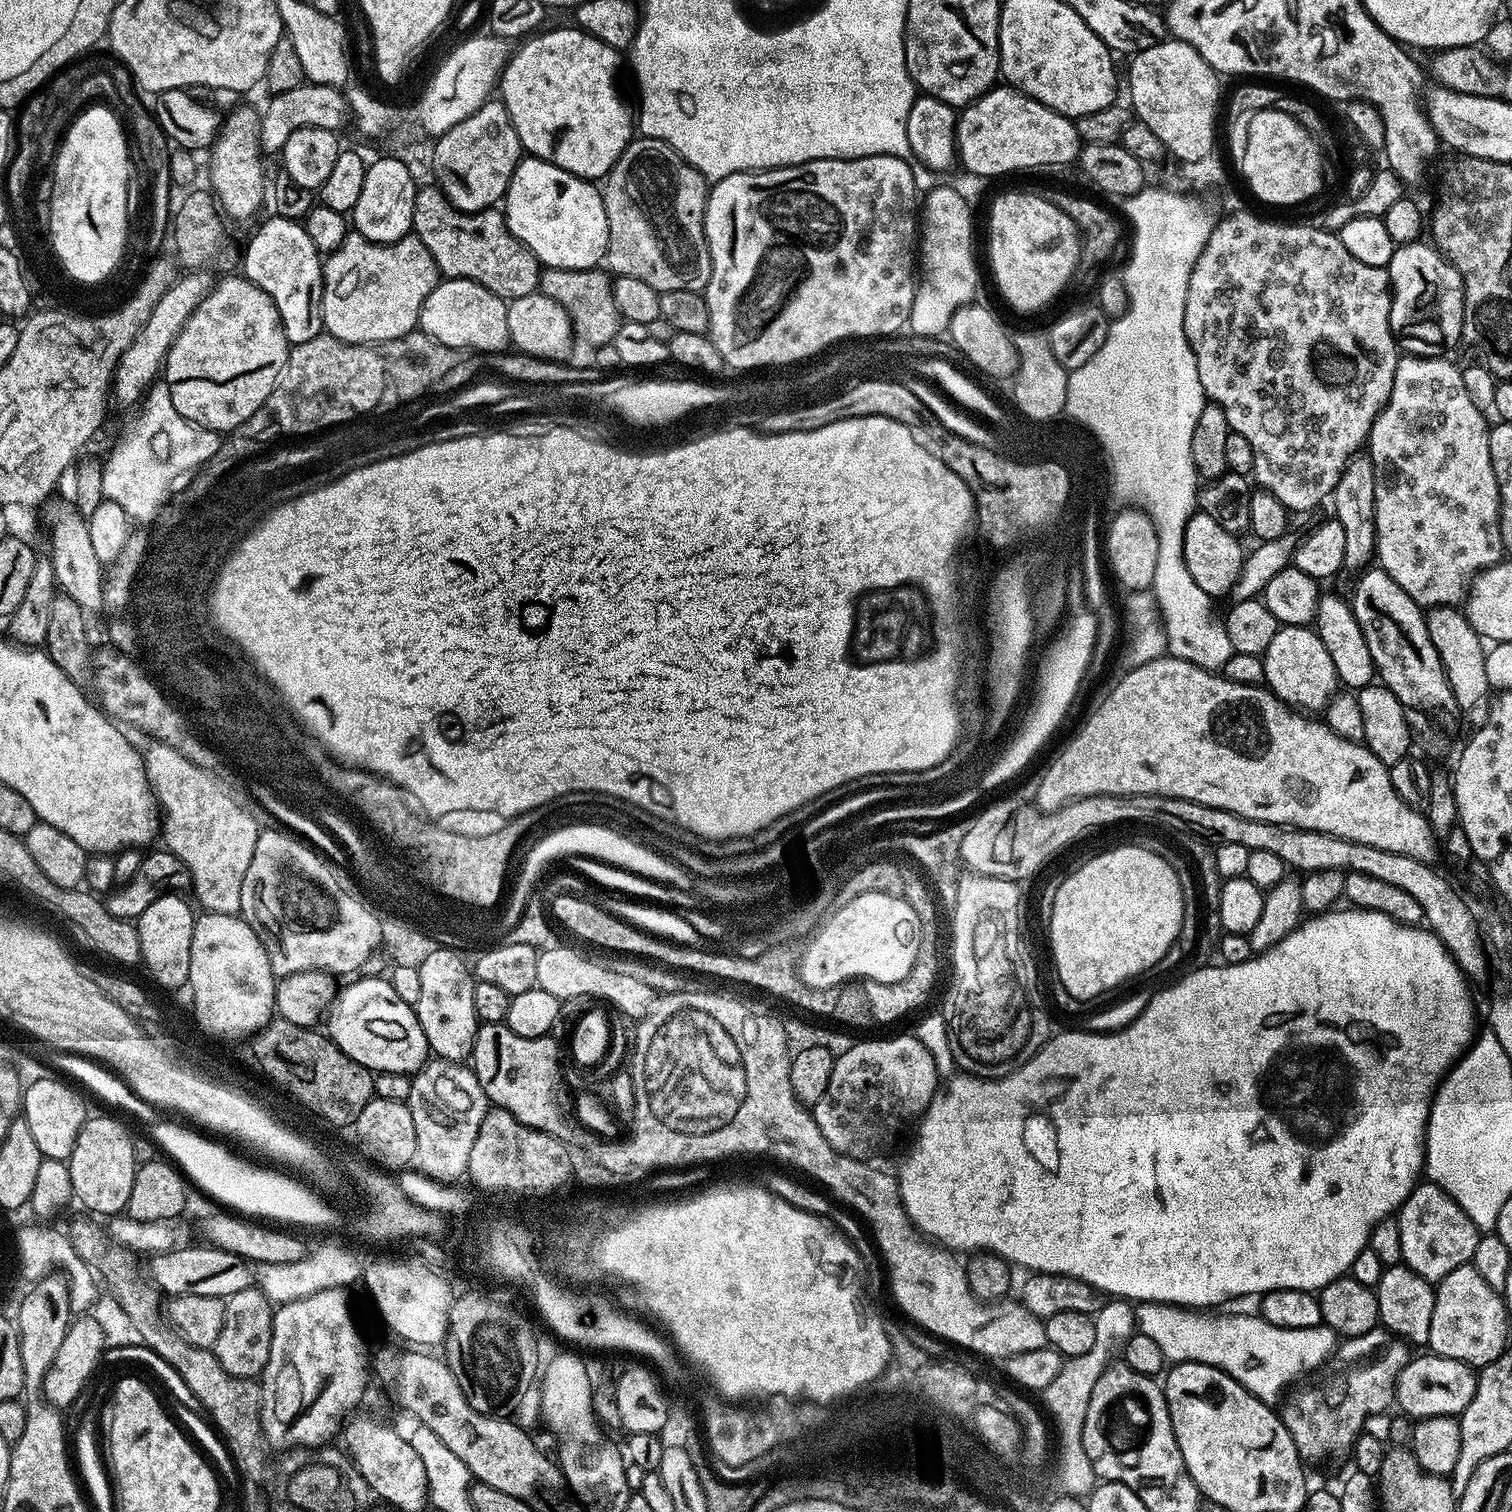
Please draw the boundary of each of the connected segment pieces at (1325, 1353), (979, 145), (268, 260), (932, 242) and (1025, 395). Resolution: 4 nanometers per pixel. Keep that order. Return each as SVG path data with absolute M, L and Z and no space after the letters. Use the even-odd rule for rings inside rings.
M1140 1302L1135 1305L1135 1323L1139 1331L1158 1342L1165 1361L1194 1360L1197 1364L1220 1368L1250 1394L1254 1394L1269 1406L1275 1405L1276 1395L1287 1384L1294 1383L1303 1372L1312 1372L1316 1367L1319 1369L1338 1348L1338 1337L1327 1326L1294 1330L1274 1326L1259 1314L1208 1315L1212 1314L1181 1310L1170 1304Z
M993 87L977 100L973 100L959 113L956 121L956 151L959 163L964 163L968 172L976 176L1004 176L1019 168L1048 168L1051 164L1068 164L1080 155L1082 141L1076 132L1076 125L1069 117L1047 108L1042 102L1025 96L1011 87Z
M273 215L271 219L253 234L244 254L242 272L249 282L257 284L272 299L280 315L280 325L284 327L289 345L293 346L321 335L324 326L324 318L320 315L320 303L324 293L322 253L316 249L314 242L310 242L310 234L306 234L303 223L277 215Z
M932 188L922 200L922 227L918 232L918 264L922 269L910 328L920 336L944 336L952 315L977 299L980 272L972 253L972 208L956 188Z
M1041 332L1011 333L1014 350L1018 354L1016 375L1011 381L1012 400L1016 408L1031 422L1055 421L1066 409L1066 390L1068 389L1069 369L1054 358L1047 335Z

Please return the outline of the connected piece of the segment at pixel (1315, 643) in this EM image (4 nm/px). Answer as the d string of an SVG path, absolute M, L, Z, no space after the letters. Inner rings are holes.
M1299 624L1281 626L1264 651L1262 659L1264 684L1283 704L1293 710L1316 714L1314 712L1319 708L1320 711L1327 709L1329 701L1337 695L1338 681L1334 662L1330 662L1330 654L1326 646L1322 646L1322 638L1311 627Z

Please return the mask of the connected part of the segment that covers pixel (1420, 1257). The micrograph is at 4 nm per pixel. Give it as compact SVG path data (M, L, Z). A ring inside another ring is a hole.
M1431 1182L1417 1183L1400 1205L1398 1219L1402 1234L1402 1261L1407 1268L1414 1270L1414 1274L1429 1282L1438 1282L1446 1278L1450 1270L1458 1270L1458 1266L1469 1263L1482 1235L1474 1222L1470 1222L1466 1210Z

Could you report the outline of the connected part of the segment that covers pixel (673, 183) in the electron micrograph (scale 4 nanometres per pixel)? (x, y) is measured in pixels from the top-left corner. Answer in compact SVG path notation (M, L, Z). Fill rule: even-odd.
M640 136L632 139L626 146L626 150L618 158L616 163L607 176L602 180L602 195L604 198L604 209L606 210L606 226L608 227L608 250L606 253L606 264L616 276L626 278L638 278L641 282L646 282L658 293L669 292L670 290L690 290L691 292L703 293L704 287L710 282L710 270L712 269L712 259L710 250L706 242L704 233L704 211L708 205L708 194L710 191L709 181L704 179L704 175L696 168L691 168L687 162L672 149L669 144L662 142L658 138Z

